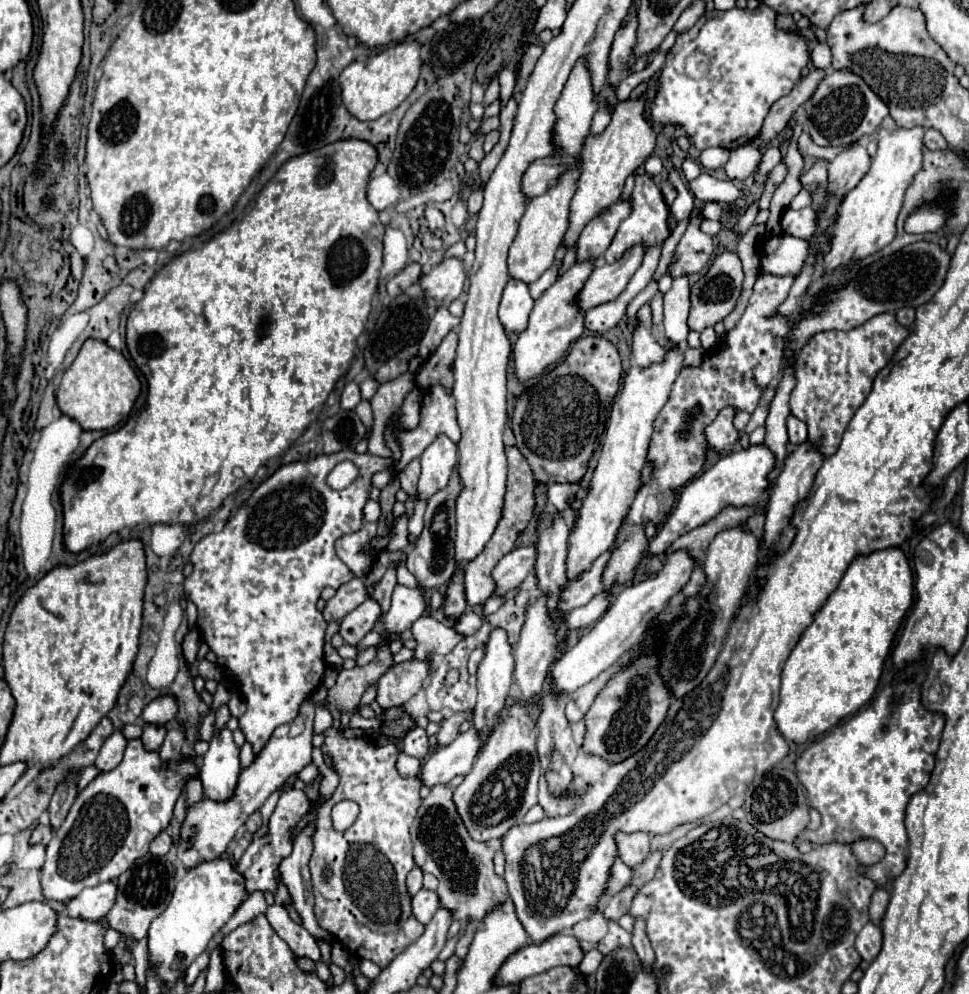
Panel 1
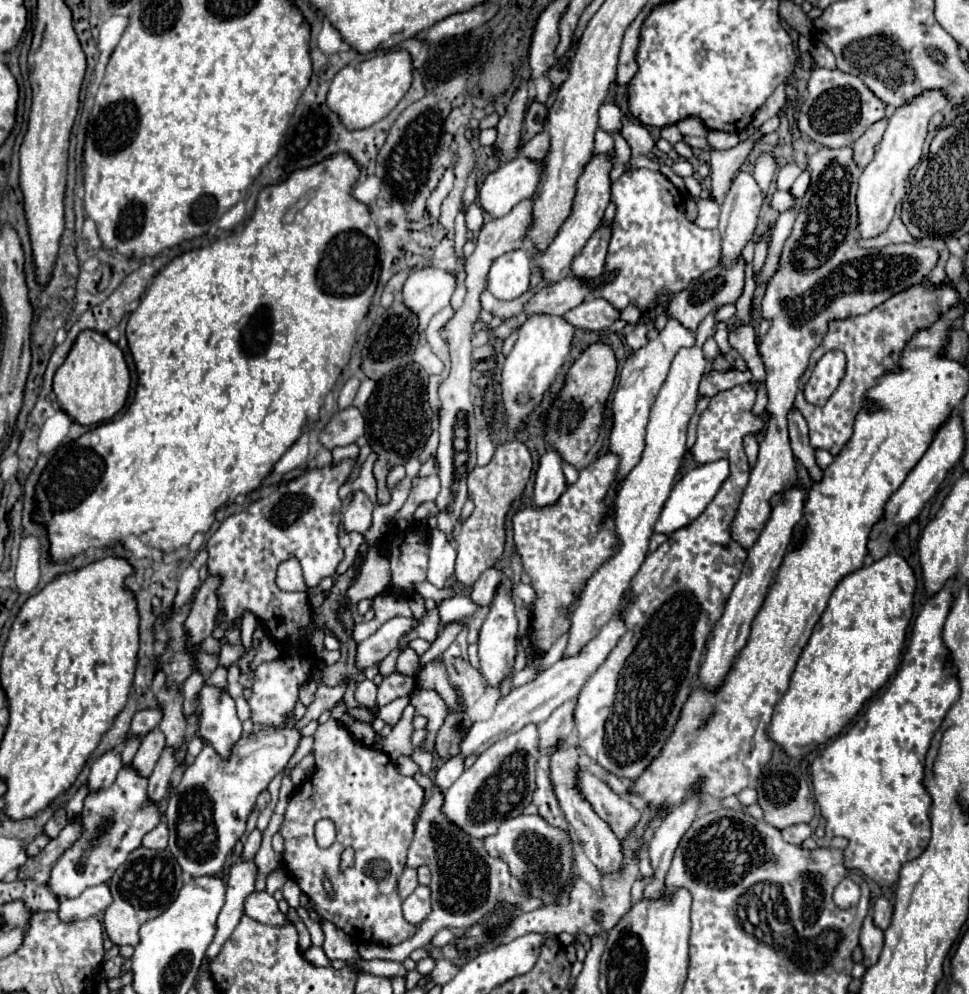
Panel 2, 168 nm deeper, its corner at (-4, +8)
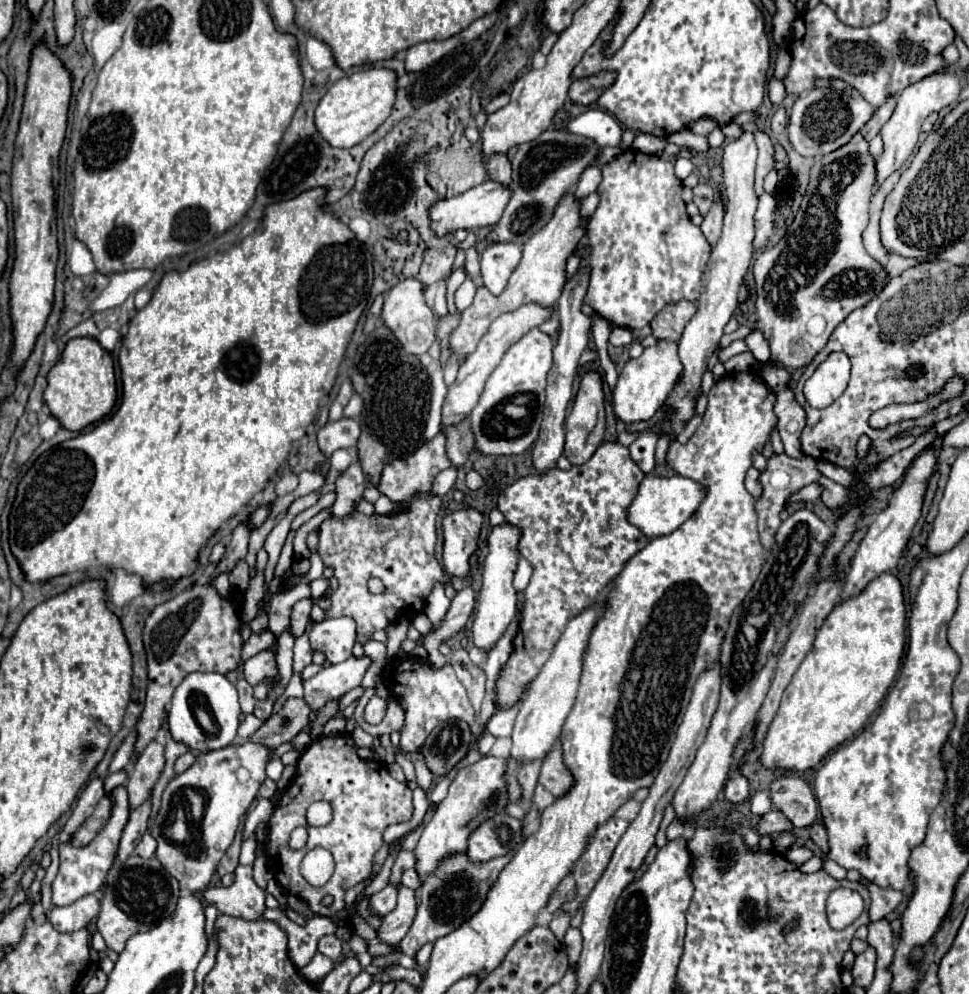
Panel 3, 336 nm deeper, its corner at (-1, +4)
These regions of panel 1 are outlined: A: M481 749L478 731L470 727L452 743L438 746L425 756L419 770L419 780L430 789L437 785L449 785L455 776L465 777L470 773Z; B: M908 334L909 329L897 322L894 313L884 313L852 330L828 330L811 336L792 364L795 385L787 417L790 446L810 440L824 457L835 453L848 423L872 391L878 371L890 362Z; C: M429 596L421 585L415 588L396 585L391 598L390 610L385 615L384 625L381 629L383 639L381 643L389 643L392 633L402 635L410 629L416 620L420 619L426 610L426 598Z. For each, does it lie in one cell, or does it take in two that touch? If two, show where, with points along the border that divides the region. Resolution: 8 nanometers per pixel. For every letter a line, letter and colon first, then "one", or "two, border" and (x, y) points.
A: one
B: two, border (791, 414), (806, 424), (807, 439)
C: one

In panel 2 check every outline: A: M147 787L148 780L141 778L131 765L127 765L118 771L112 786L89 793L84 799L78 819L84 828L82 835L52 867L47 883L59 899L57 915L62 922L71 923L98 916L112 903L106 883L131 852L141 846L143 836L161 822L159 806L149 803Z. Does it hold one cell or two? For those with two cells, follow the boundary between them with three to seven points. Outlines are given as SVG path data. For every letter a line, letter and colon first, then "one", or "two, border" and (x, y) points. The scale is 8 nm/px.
A: two, border (105, 883), (97, 883), (86, 887), (75, 897), (62, 896), (59, 899)

